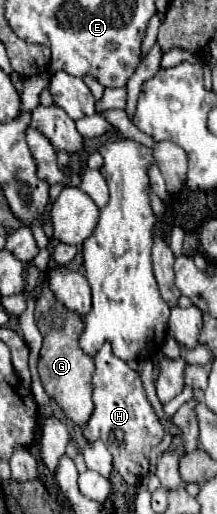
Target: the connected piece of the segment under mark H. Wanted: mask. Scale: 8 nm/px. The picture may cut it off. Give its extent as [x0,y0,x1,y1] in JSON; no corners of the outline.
[84,342,164,486]

